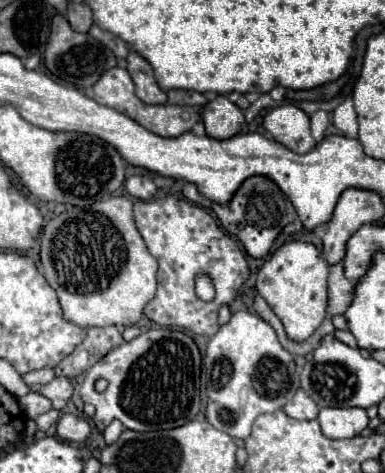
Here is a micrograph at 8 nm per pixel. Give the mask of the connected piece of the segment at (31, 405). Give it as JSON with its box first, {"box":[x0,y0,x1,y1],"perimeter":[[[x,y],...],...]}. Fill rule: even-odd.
{"box":[19,392,51,418],"perimeter":[[[29,392],[27,396],[19,398],[19,404],[21,404],[21,410],[23,410],[29,418],[37,418],[39,414],[51,410],[51,400],[45,398],[45,396],[39,394],[39,392]]]}

